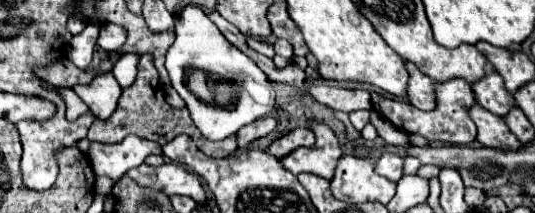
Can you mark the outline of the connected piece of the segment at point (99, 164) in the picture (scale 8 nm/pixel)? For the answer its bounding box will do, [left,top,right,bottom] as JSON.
[91,136,161,184]

